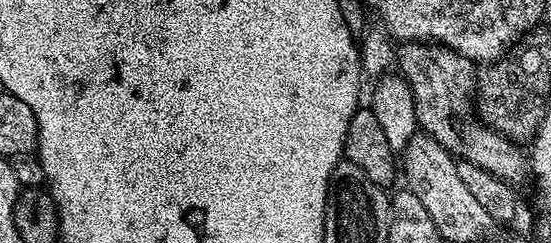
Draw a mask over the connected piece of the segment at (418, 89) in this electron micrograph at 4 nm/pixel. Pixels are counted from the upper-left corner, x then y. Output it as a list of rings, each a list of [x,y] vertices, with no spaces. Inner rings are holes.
[[[406,41],[398,49],[398,69],[413,92],[417,126],[446,152],[484,168],[513,187],[529,180],[530,161],[525,154],[524,157],[520,154],[521,146],[473,116],[478,69],[472,60],[445,45]]]

